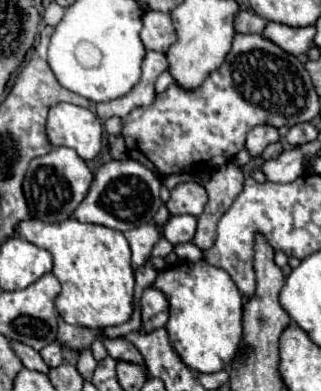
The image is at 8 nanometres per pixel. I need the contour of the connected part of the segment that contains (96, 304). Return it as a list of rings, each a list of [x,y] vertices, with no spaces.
[[[26,219],[18,223],[16,233],[40,249],[46,249],[54,261],[54,277],[60,281],[62,291],[56,297],[56,309],[66,323],[82,325],[88,329],[106,329],[112,325],[126,323],[134,313],[134,271],[130,263],[130,247],[120,231],[104,225],[82,223],[78,219],[66,219],[62,223],[44,223],[38,219]]]

